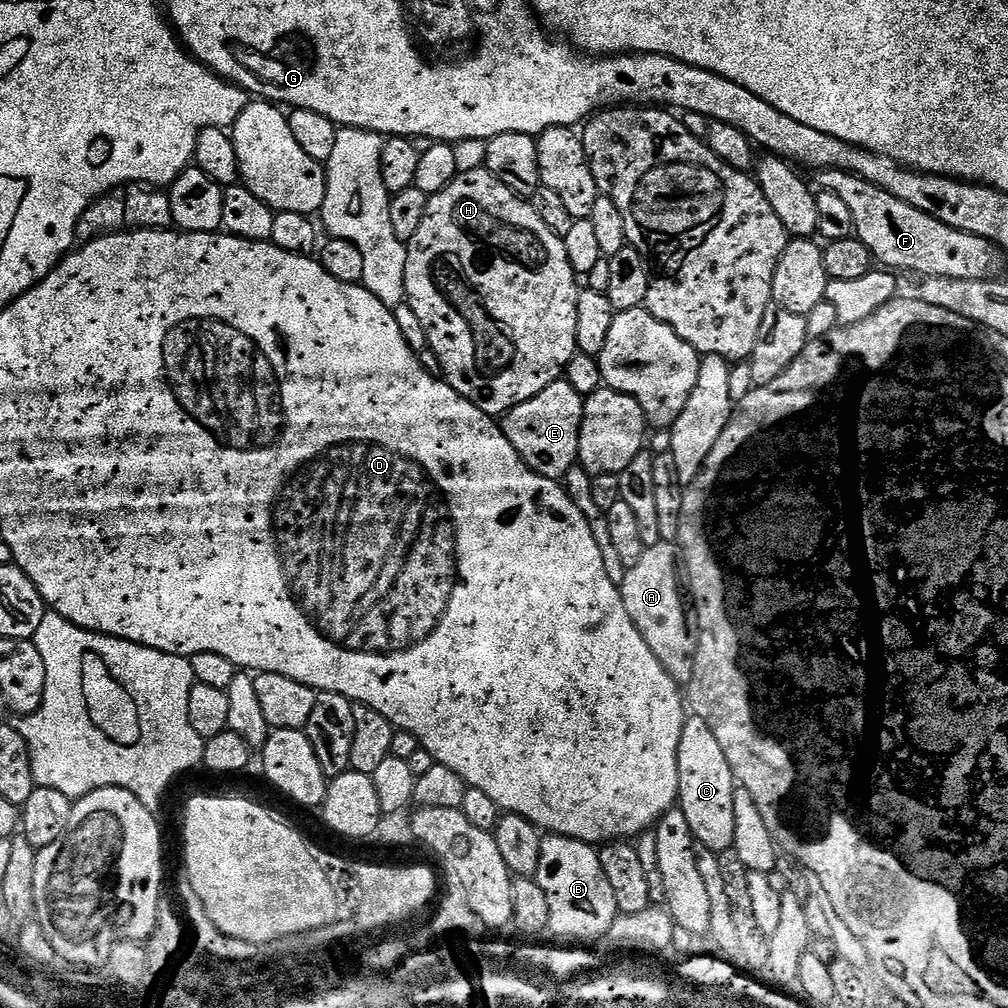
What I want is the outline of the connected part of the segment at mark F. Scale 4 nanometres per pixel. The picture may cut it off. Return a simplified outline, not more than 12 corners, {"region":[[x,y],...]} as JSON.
{"region":[[819,169],[879,265],[991,280],[1005,253],[852,172]]}

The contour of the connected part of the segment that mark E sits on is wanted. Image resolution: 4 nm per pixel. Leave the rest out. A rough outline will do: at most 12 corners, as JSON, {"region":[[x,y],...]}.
{"region":[[555,380],[502,417],[532,471],[577,467],[585,397]]}

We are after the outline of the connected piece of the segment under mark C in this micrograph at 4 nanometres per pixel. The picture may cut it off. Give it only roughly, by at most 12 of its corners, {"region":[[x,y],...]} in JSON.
{"region":[[685,719],[678,807],[695,842],[734,842],[738,781],[710,726]]}

